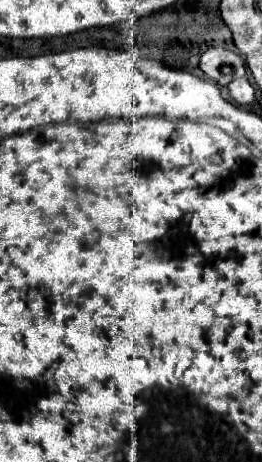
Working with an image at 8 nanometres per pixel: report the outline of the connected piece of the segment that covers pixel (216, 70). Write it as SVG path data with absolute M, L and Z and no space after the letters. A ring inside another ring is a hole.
M209 48L201 54L199 68L219 86L227 86L231 80L245 76L245 62L231 50Z

